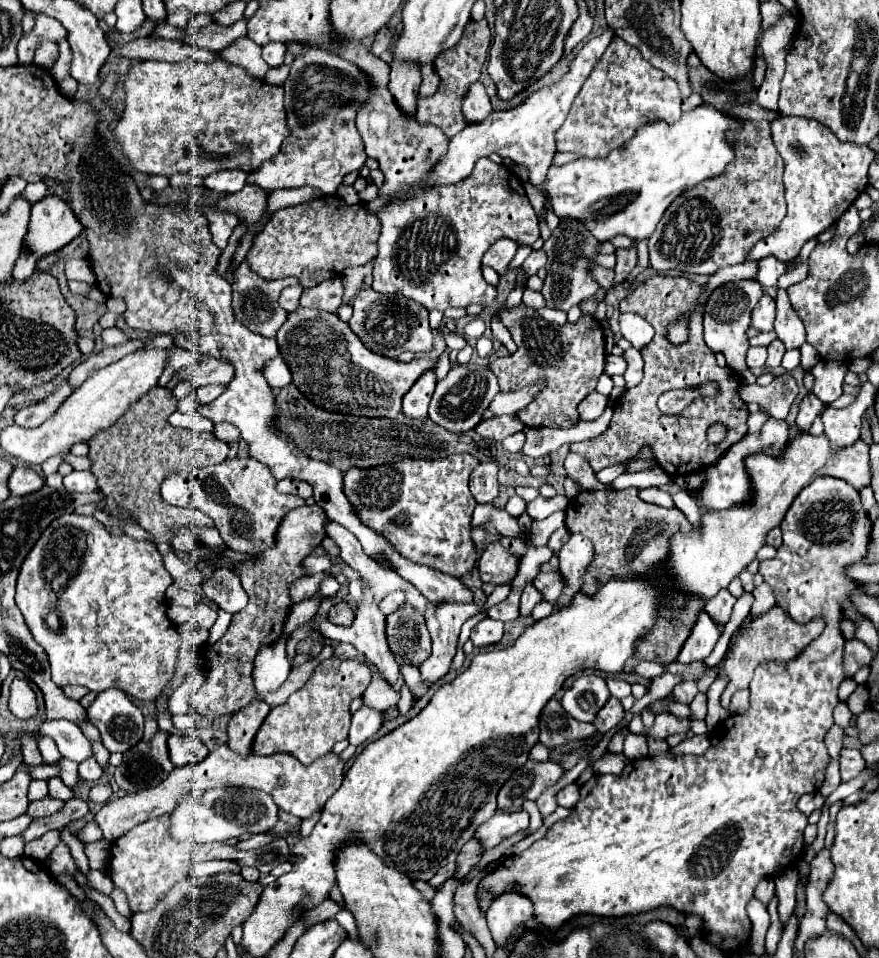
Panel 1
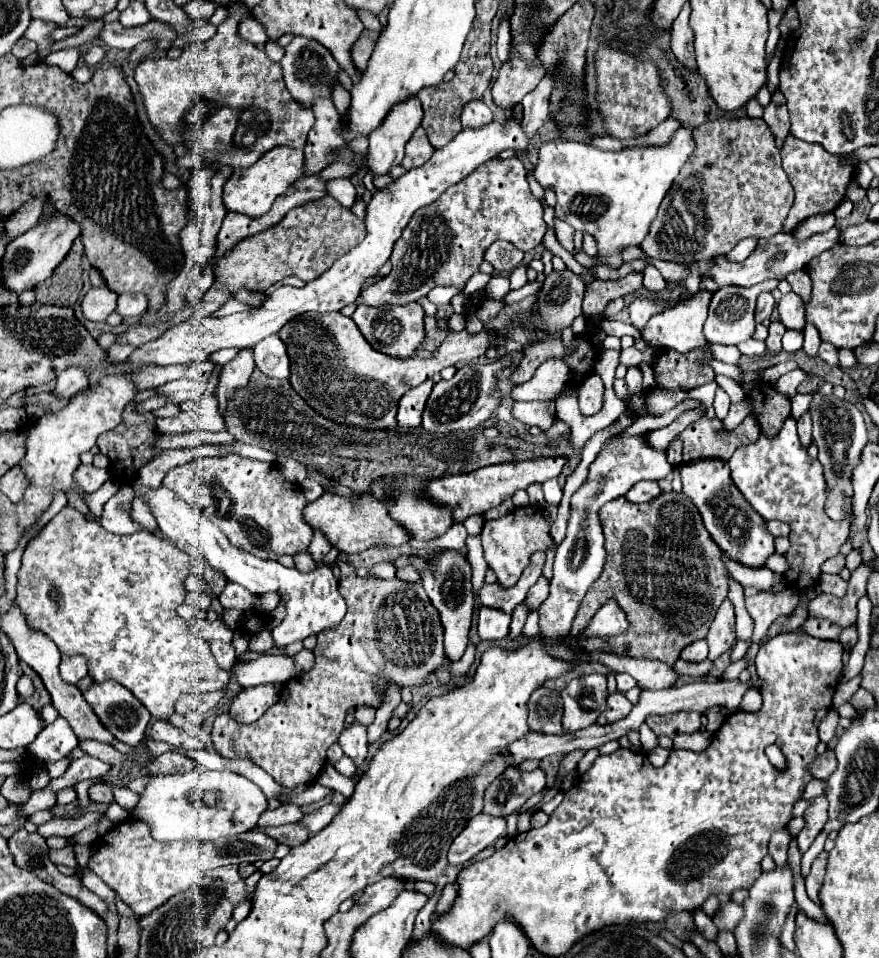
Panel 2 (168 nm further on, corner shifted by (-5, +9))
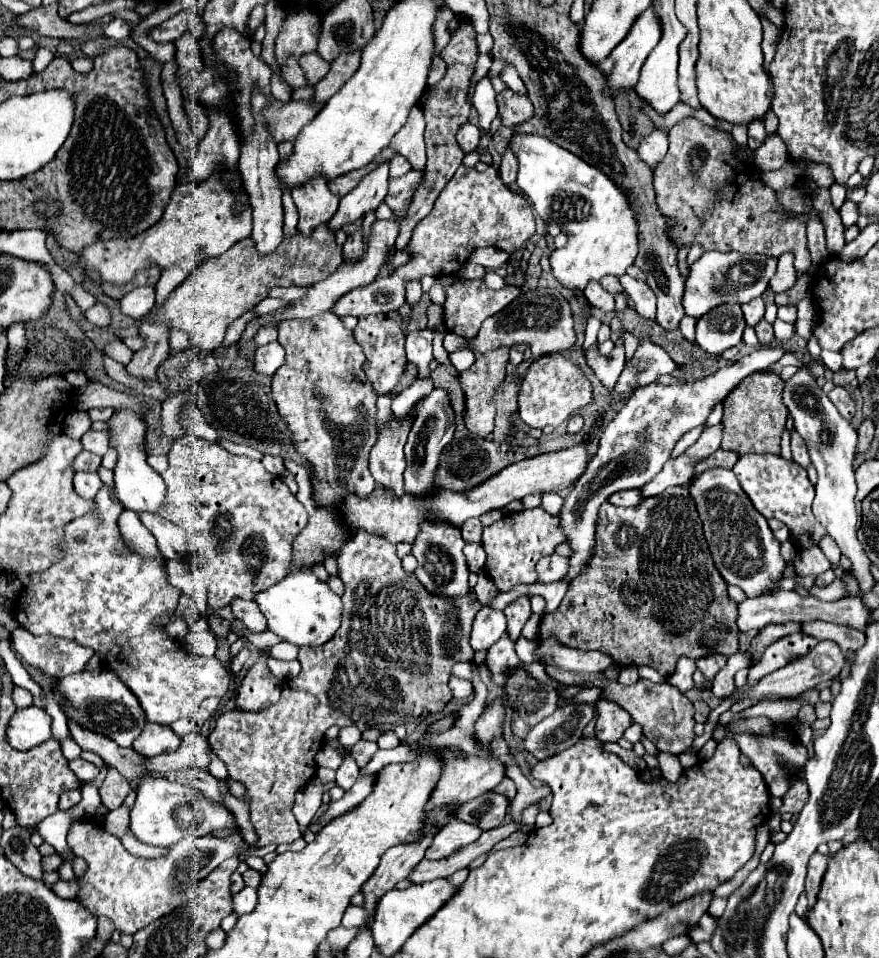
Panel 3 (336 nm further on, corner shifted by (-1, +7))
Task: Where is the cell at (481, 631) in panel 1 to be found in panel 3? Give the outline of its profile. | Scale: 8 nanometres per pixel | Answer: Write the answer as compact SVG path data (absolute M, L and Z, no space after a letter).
M483 606L473 622L473 632L471 632L471 646L473 650L489 650L507 628L507 618L503 612L493 610L489 606Z

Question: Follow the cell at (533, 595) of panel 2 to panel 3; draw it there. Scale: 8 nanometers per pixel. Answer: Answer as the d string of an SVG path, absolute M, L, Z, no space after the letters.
M521 596L517 600L513 600L505 610L503 610L505 618L507 618L507 634L509 638L513 638L513 642L517 642L521 628L525 626L525 622L531 616L531 602L529 596Z

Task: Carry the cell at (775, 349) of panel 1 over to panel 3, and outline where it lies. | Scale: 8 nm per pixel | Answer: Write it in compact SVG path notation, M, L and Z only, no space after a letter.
M765 318L755 326L755 332L757 332L757 338L759 338L761 346L767 346L767 344L771 344L771 342L775 340L773 328L771 328L771 324L769 324Z

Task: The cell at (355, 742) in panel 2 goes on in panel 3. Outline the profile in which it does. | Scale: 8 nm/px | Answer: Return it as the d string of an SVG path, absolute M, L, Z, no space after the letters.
M331 740L329 746L333 746L333 748L343 756L343 764L341 764L341 768L337 770L335 784L347 792L347 790L355 784L355 780L357 780L357 776L359 776L359 768L357 768L357 764L353 762L353 758L349 756L349 750L341 750L341 748L339 748L339 742L337 742L337 740Z

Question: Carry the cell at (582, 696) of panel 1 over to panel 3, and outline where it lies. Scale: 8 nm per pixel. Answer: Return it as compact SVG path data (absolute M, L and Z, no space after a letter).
M569 704L557 708L549 718L541 720L525 738L521 738L523 748L537 760L551 758L567 748L571 748L583 734L583 728L593 718L593 706Z

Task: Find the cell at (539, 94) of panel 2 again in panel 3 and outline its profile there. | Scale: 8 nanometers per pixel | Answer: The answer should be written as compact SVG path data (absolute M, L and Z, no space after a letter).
M509 150L505 152L505 156L501 160L499 176L501 176L501 182L505 182L507 186L511 186L515 182L515 176L517 176L517 158Z

